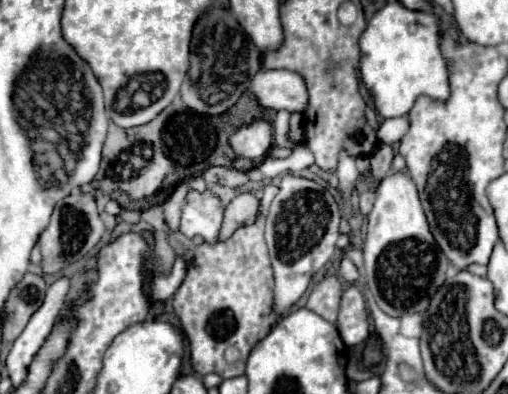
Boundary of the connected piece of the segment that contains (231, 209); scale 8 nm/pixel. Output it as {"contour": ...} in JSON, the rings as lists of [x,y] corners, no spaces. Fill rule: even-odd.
{"contour":[[[243,192],[235,196],[225,208],[225,220],[219,232],[219,240],[227,240],[237,228],[253,224],[257,218],[257,208],[259,208],[259,200],[251,192]]]}

